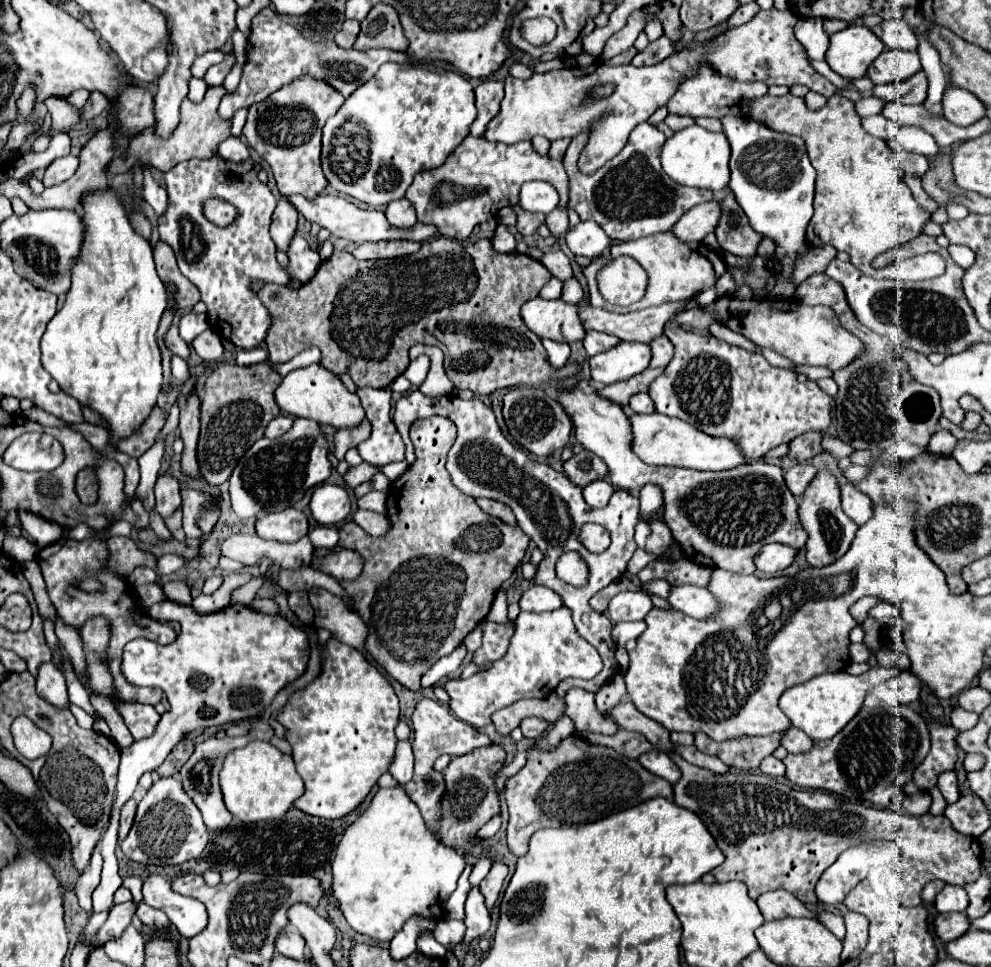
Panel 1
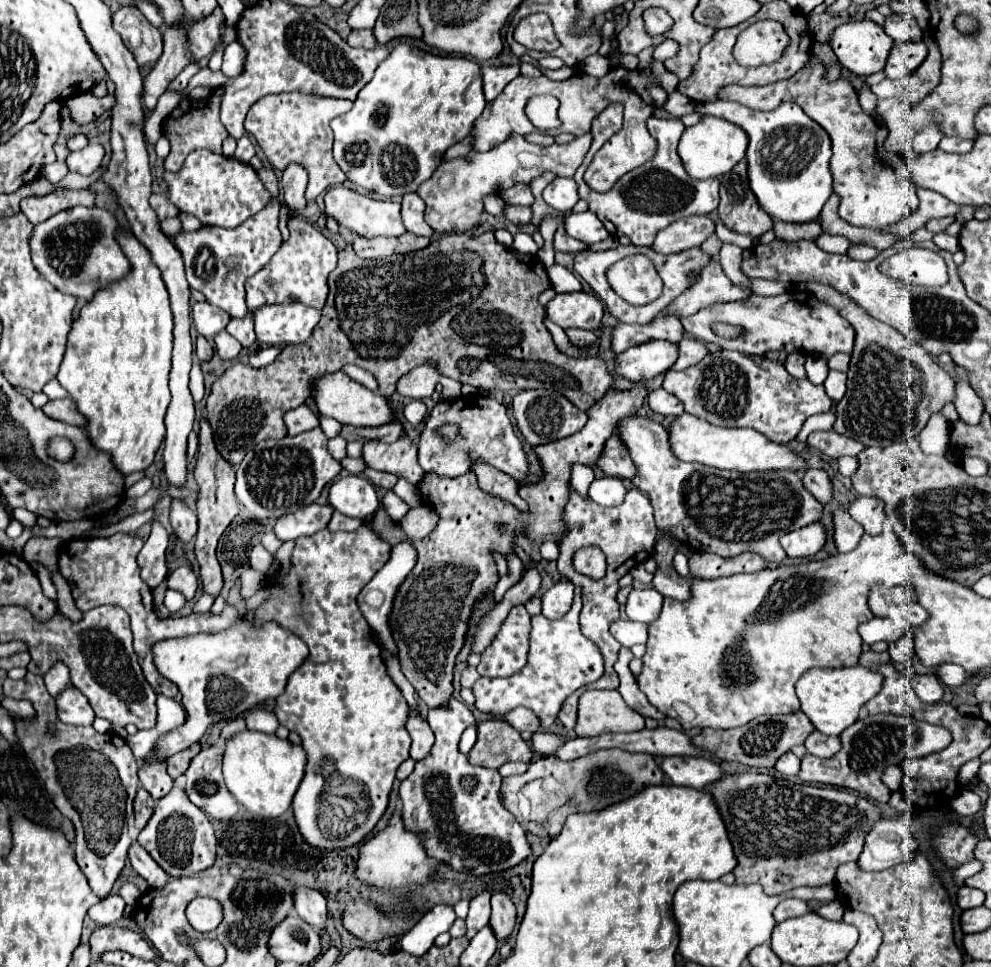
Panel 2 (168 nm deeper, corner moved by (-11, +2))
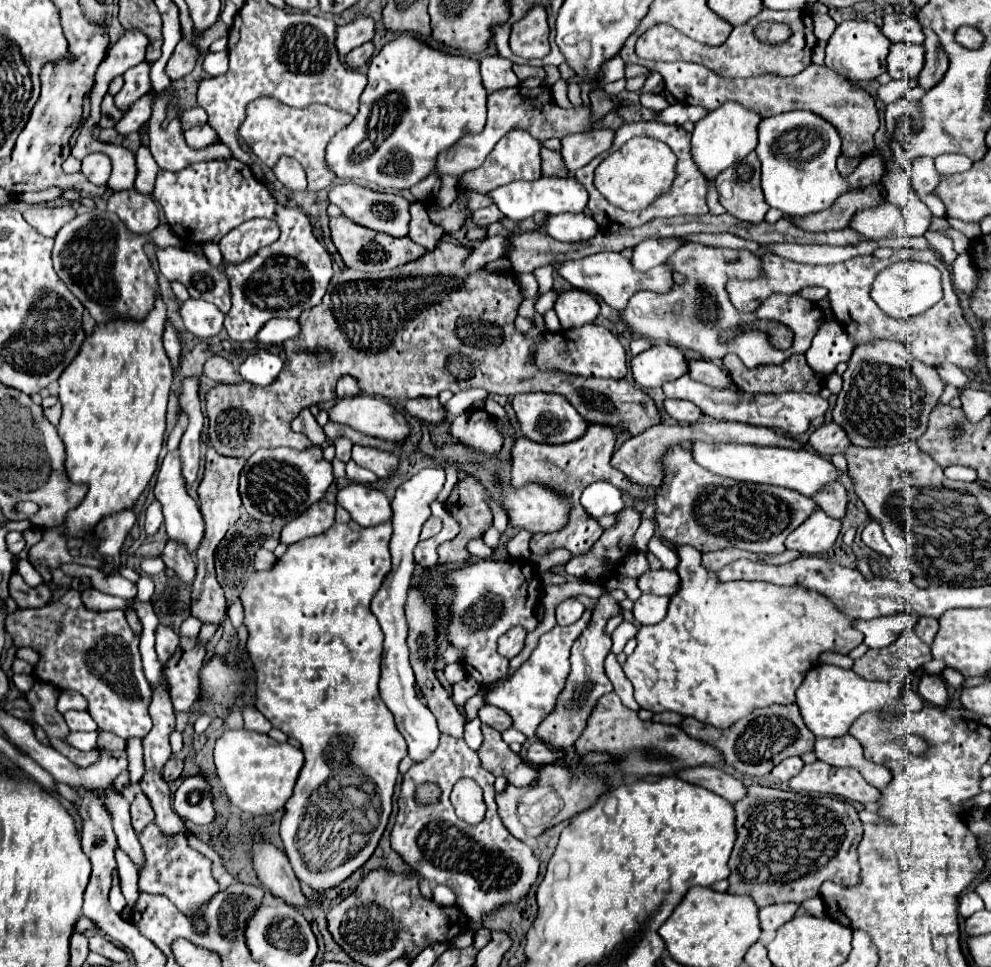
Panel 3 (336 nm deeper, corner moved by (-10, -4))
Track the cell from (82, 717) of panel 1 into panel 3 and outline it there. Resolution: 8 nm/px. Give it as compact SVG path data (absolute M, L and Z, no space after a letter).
M96 731L94 733L68 733L66 743L78 751L92 751L92 749L98 749L96 737L98 737Z

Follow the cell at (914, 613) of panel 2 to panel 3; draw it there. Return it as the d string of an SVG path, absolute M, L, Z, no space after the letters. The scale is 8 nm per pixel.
M920 617L918 623L914 625L916 629L916 635L926 643L930 645L938 633L938 621L936 619L930 619L930 617Z

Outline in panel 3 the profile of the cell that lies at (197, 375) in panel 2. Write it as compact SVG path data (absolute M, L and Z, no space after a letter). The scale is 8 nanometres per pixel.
M176 423L176 427L174 427L174 431L168 435L168 441L166 441L166 447L168 447L168 451L174 451L174 449L178 449L178 443L180 443L180 437L182 437L182 433L186 431L186 425L178 425Z

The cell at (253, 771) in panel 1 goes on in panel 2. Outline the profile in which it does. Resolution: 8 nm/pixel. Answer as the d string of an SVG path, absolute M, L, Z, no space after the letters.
M243 731L227 741L223 755L223 777L237 803L257 817L273 819L291 807L293 795L305 777L305 765L307 755L301 745L293 745L287 739L279 739L277 735Z

